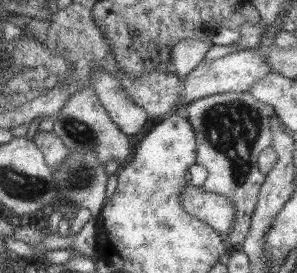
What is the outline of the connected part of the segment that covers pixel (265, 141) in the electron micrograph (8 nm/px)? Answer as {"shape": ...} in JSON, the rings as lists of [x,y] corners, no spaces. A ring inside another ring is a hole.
{"shape":[[[247,91],[206,96],[186,106],[184,111],[196,131],[196,163],[204,166],[208,172],[202,189],[233,201],[236,210],[234,226],[227,232],[226,239],[229,239],[235,251],[241,251],[250,231],[260,188],[266,179],[266,175],[259,170],[258,156],[272,146],[272,116],[276,114],[271,106],[259,102]]]}

